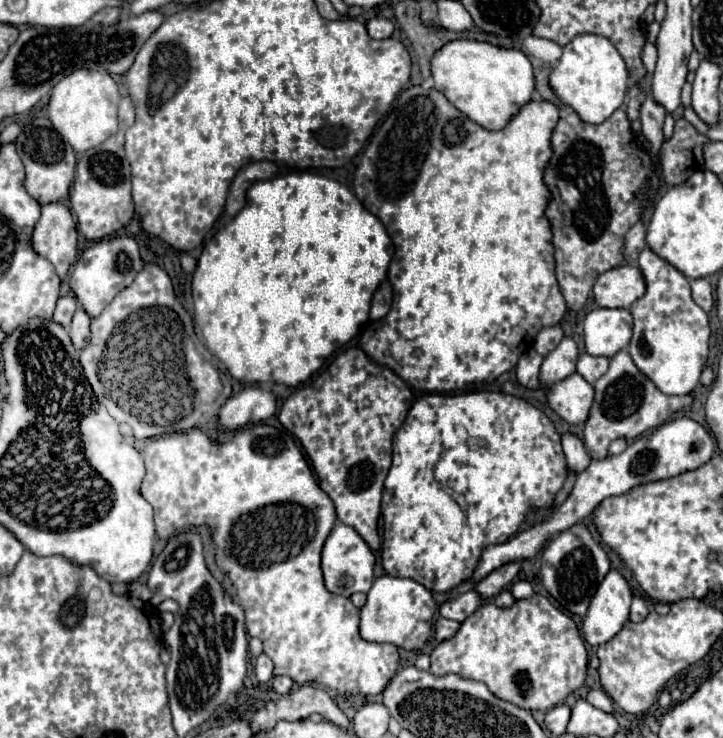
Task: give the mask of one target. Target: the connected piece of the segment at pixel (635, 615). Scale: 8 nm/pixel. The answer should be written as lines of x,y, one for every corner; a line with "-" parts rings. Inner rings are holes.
633,598
633,602
631,602
631,620
633,622
641,622
645,616
647,616
647,606
645,606
645,602
641,600
641,598

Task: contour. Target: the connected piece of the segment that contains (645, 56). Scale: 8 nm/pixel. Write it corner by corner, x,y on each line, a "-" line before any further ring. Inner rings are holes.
645,44
645,48
641,50
641,60
643,60
643,66
647,68
647,72
651,74
655,70
655,62
657,62
657,48
655,44

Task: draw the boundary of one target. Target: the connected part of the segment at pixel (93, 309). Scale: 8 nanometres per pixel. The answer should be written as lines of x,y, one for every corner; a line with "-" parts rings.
117,236
111,240
101,240
95,242
95,246
87,248
81,254
81,258
75,262
69,278
71,290
79,306
85,308
85,312
93,318
103,312
103,308
113,300
113,296
117,296
117,292
121,292
121,288
127,288
135,280
137,272
141,272
143,266
145,262
141,260
139,246
133,238

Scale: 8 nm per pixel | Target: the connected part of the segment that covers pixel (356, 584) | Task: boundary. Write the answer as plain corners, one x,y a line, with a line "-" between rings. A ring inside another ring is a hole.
337,522
321,554
321,568
323,568
327,590
345,598
349,598
355,592
367,592
373,584
373,566
375,566
375,556
371,548
365,544
365,540
351,526

